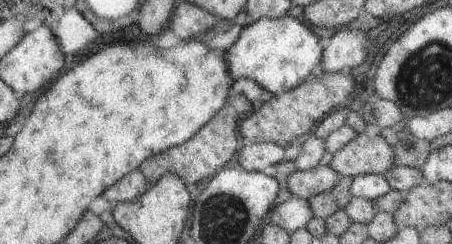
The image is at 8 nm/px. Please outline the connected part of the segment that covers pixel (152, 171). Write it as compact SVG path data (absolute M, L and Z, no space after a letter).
M243 95L226 96L222 107L190 139L148 157L137 168L148 185L158 181L165 173L177 175L185 185L198 183L200 179L206 179L206 177L211 178L236 151L236 125L251 110L251 101L248 101Z

